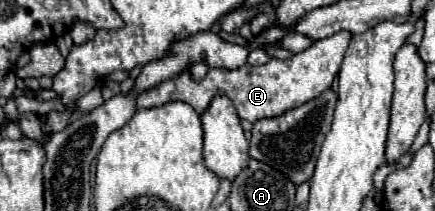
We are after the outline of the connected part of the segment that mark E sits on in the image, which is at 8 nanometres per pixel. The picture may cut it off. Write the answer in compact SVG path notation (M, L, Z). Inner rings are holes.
M341 30L341 32L337 32L325 40L313 42L307 50L293 54L287 60L271 58L267 64L257 66L257 68L253 68L249 64L245 64L237 70L209 68L207 76L199 82L191 76L189 70L185 70L177 78L165 80L161 84L141 92L135 98L135 102L137 102L137 108L151 108L151 106L167 104L171 100L181 100L181 102L191 104L199 114L203 114L203 110L209 106L215 92L221 90L235 104L239 118L245 118L249 122L257 122L261 118L273 118L273 116L283 114L285 110L291 110L295 106L301 106L301 104L317 98L321 92L331 88L331 84L339 72L343 54L347 50L349 38L351 38L351 34L347 30Z

